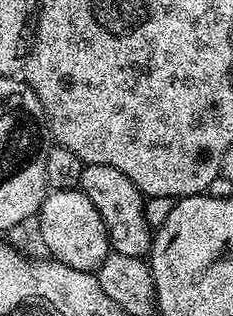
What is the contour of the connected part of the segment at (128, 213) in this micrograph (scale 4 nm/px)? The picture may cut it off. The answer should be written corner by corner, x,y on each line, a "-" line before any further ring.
108,164
83,165
78,181
78,189
96,204
100,216
110,236
110,249
120,256
132,256
145,259
150,253
152,226
146,223
146,214
142,211
144,195
116,168
108,168

